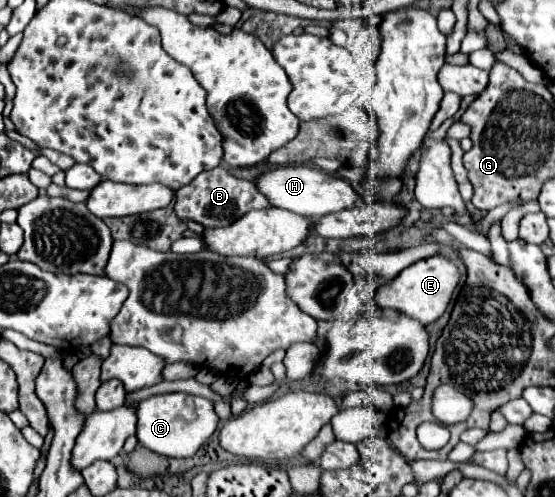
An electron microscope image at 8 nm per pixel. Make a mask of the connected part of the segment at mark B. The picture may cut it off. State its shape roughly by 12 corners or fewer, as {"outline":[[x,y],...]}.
{"outline":[[224,167],[176,191],[174,211],[204,227],[228,227],[268,207],[252,181]]}

